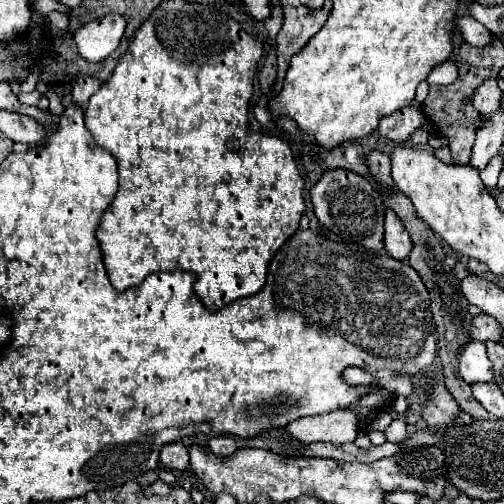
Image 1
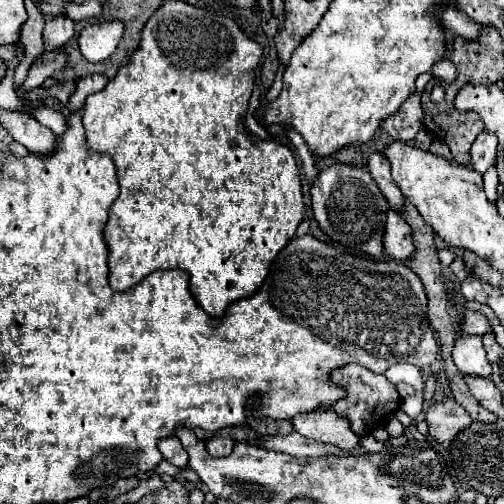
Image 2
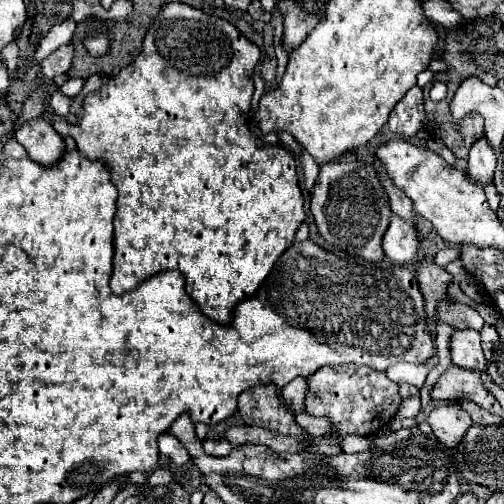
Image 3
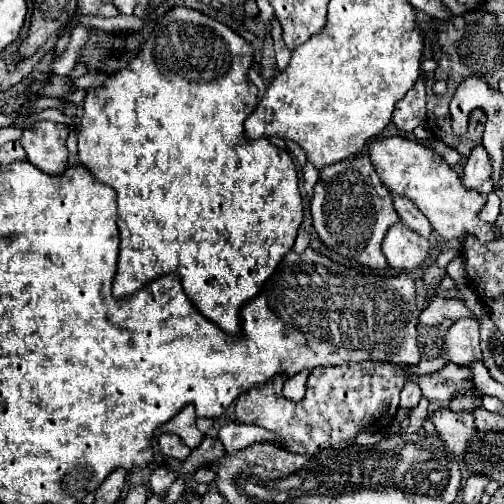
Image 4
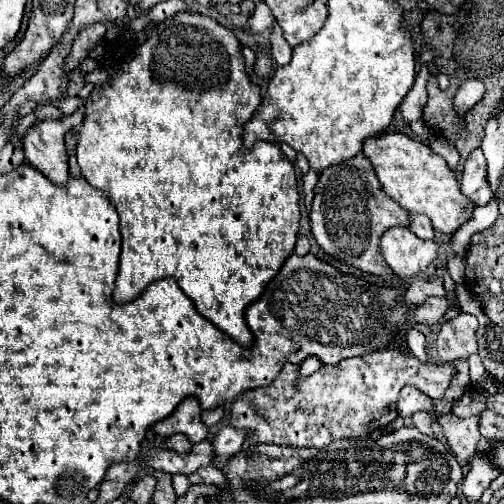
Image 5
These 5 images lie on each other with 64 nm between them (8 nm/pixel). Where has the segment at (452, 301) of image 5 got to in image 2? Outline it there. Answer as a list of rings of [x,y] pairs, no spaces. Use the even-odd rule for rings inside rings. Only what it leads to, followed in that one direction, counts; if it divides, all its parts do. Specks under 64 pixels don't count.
[[[466,310],[466,320],[464,320],[464,328],[462,328],[464,334],[474,334],[474,336],[484,336],[484,334],[490,334],[494,332],[488,318],[480,312],[470,312]]]

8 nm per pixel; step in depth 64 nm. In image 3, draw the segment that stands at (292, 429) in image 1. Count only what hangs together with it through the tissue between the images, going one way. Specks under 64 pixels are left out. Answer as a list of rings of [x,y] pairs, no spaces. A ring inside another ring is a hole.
[[[304,410],[296,412],[296,422],[312,438],[324,438],[324,436],[330,436],[330,434],[338,432],[336,426],[332,424],[332,420],[328,420],[326,416],[310,416]],[[346,434],[336,440],[340,440],[338,444],[340,444],[342,452],[346,452],[346,454],[356,454],[356,452],[364,452],[364,450],[372,448],[372,438],[362,438],[356,434]]]

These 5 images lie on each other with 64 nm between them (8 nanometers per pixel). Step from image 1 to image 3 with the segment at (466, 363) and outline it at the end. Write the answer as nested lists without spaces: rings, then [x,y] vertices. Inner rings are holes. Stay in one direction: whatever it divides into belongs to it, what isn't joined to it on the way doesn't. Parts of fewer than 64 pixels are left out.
[[[456,330],[450,340],[454,366],[466,370],[484,370],[486,360],[480,348],[480,334],[472,330]]]

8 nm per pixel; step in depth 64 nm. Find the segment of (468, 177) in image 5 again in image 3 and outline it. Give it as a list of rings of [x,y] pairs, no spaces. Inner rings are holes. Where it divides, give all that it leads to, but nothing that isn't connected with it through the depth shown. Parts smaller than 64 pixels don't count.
[[[486,136],[476,140],[476,144],[470,148],[470,158],[468,158],[468,176],[470,180],[478,182],[480,186],[486,186],[494,174],[496,168],[496,156],[494,148],[488,144]]]

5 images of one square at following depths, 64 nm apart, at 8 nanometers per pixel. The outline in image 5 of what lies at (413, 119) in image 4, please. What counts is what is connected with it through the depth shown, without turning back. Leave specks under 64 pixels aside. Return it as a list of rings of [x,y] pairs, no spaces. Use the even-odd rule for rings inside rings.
[[[422,66],[418,76],[416,76],[414,88],[406,94],[406,98],[398,106],[406,124],[422,118],[422,108],[426,104],[426,82],[428,82],[428,78],[430,78],[430,70],[426,66]]]

